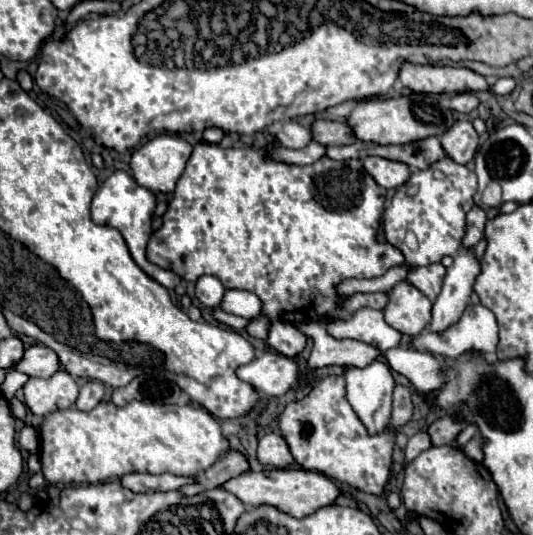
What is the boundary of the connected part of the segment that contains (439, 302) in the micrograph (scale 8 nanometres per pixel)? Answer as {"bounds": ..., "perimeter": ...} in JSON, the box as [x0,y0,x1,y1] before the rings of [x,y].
{"bounds":[429,248,481,332],"perimeter":[[[461,248],[455,256],[451,268],[443,278],[443,288],[439,298],[433,304],[433,322],[429,324],[431,332],[447,330],[449,326],[457,324],[463,310],[469,304],[469,296],[473,292],[473,282],[479,274],[481,266],[473,256],[473,250]]]}

